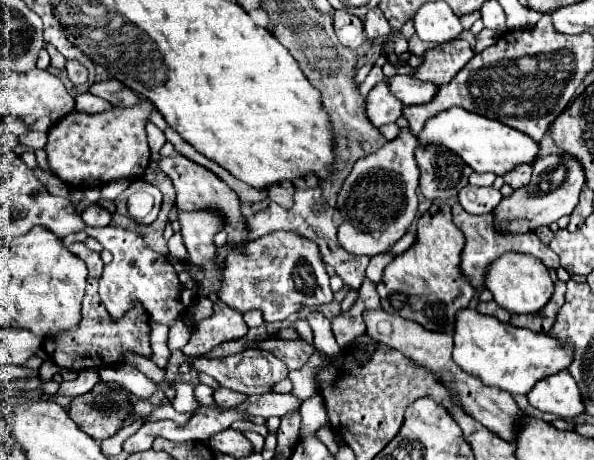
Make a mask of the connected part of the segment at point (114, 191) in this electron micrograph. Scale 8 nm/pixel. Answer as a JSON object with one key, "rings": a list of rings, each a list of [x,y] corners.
{"rings":[[[116,179],[116,181],[110,181],[110,183],[102,185],[100,197],[102,199],[108,199],[108,201],[114,201],[130,183],[132,183],[132,179]]]}

